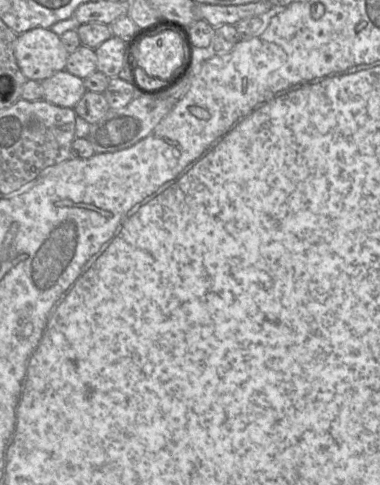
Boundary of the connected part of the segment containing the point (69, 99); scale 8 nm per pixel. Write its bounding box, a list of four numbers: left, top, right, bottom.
[40,70,87,108]

